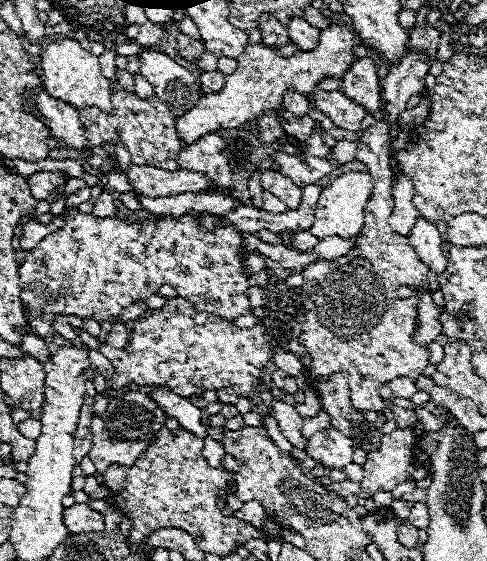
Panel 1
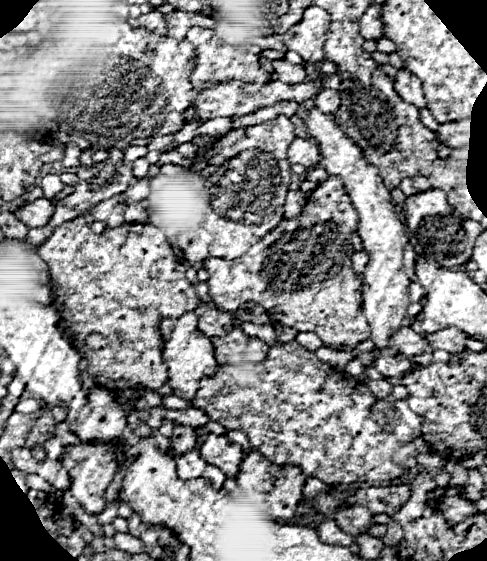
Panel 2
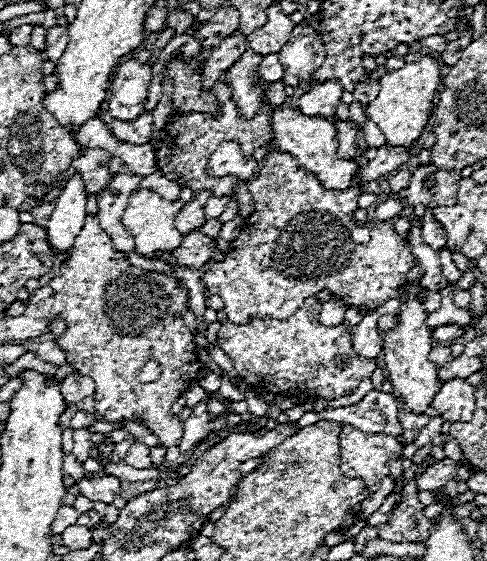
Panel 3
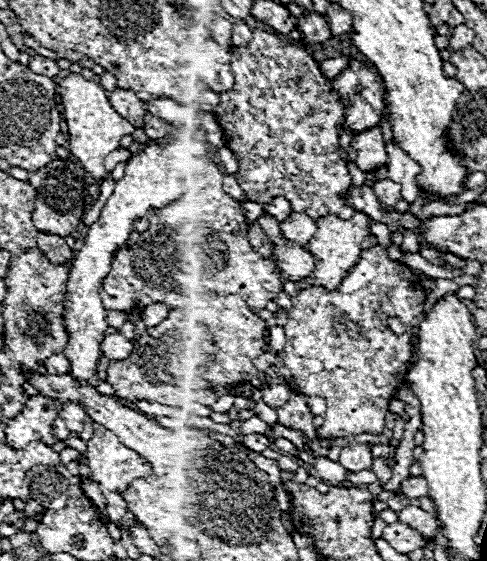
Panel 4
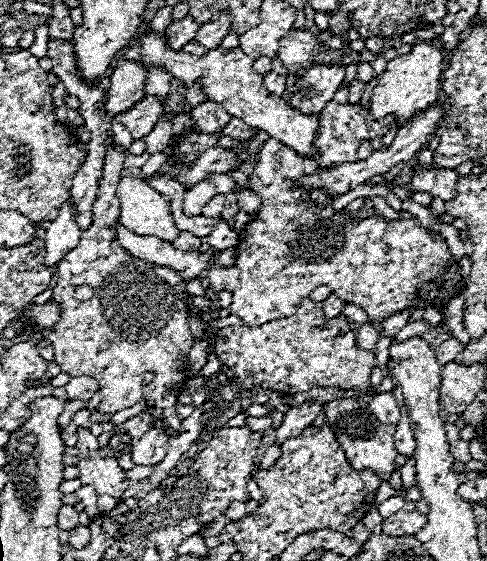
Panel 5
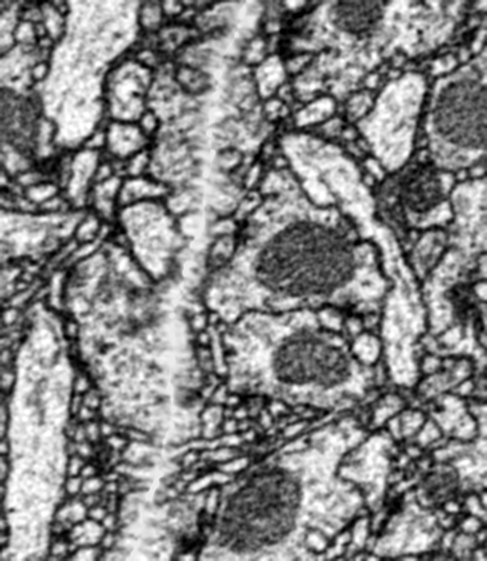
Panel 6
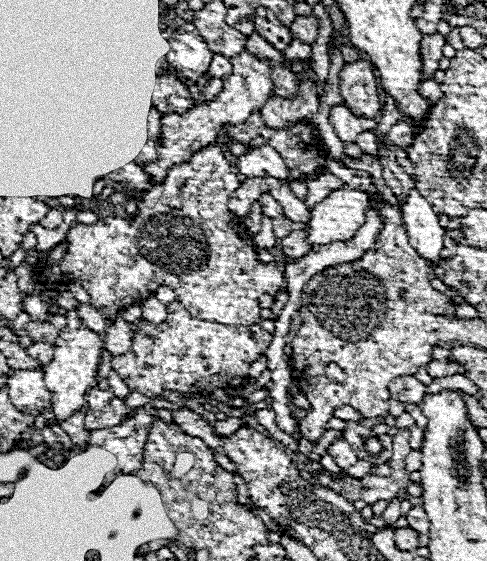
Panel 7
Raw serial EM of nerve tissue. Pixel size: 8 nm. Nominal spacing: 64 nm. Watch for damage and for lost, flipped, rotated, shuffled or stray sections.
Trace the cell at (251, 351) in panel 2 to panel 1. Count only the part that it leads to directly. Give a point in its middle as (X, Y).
(273, 205)

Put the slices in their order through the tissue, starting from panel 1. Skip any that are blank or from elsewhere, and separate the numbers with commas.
1, 5, 7, 3, 6, 4, 2

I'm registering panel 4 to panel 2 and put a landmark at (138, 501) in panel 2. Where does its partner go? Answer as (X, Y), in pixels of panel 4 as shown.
(467, 175)

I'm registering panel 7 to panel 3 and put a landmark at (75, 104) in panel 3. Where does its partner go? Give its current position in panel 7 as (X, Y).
(414, 107)

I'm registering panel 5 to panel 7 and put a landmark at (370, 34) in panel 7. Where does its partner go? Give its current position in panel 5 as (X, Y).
(116, 34)

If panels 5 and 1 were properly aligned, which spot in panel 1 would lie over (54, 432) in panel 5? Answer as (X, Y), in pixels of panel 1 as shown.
(432, 432)

